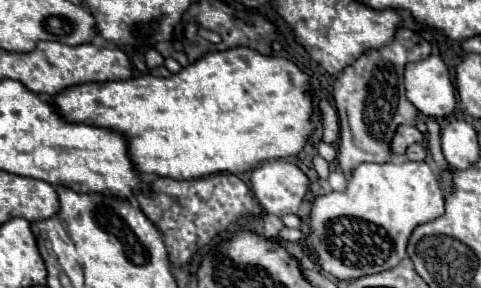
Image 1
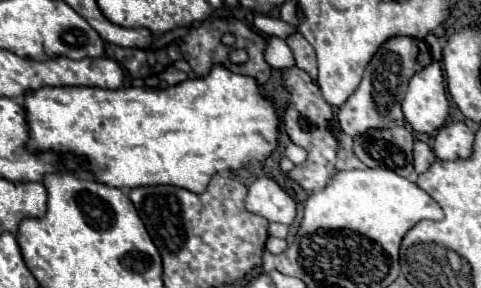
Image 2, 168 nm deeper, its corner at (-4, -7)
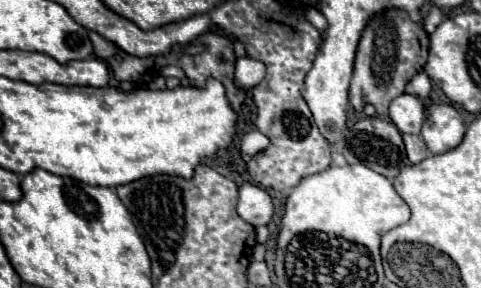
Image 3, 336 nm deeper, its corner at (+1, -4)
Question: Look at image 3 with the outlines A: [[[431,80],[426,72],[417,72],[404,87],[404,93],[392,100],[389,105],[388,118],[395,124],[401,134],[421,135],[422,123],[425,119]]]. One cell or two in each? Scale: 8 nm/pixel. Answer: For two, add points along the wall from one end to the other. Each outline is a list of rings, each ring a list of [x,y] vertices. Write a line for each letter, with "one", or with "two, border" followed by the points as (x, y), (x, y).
A: two, border (403, 94), (414, 95), (426, 102)

